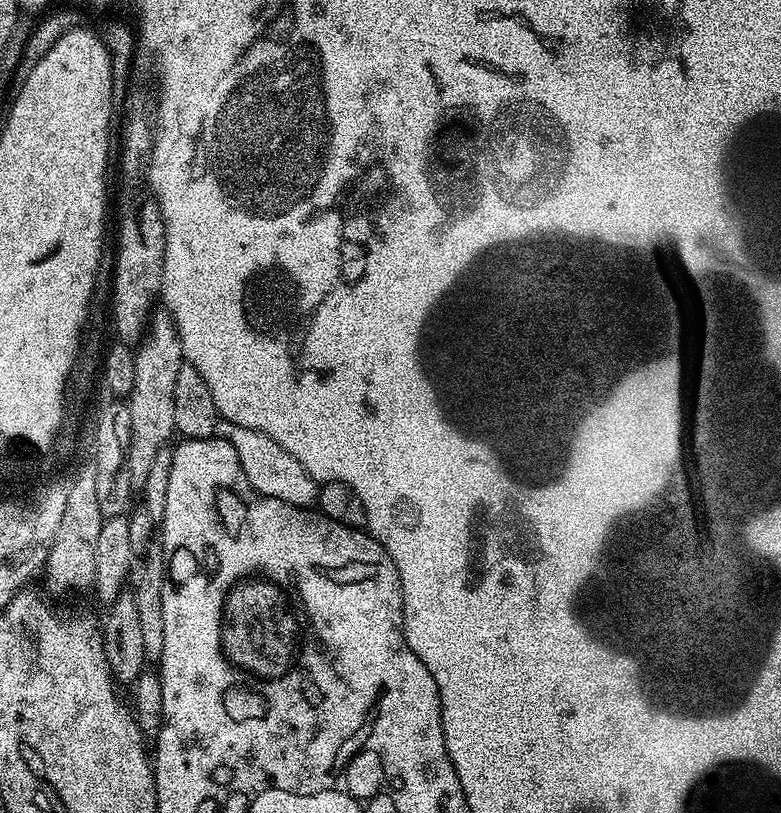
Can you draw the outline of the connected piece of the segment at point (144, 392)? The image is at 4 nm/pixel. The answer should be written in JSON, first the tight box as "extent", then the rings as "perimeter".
{"extent":[126,311,184,489],"perimeter":[[[153,311],[148,322],[148,330],[135,349],[134,390],[128,393],[126,403],[130,410],[130,446],[128,447],[128,469],[133,489],[143,489],[146,474],[158,450],[162,450],[174,436],[174,381],[184,363],[184,351],[180,345],[180,335],[171,312]]]}

